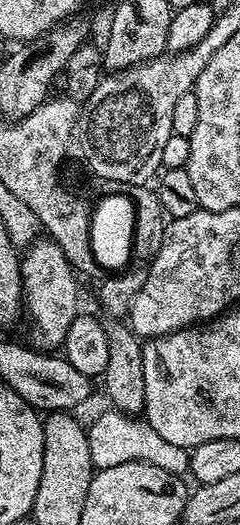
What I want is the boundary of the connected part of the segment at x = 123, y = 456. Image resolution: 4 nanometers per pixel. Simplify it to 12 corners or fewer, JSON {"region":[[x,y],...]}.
{"region":[[114,408],[90,423],[96,470],[144,462],[180,476],[188,447]]}

